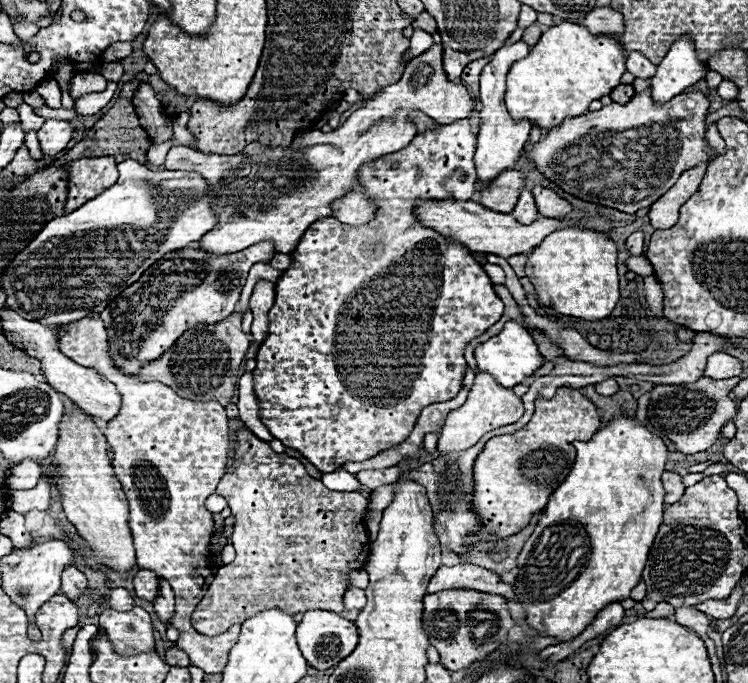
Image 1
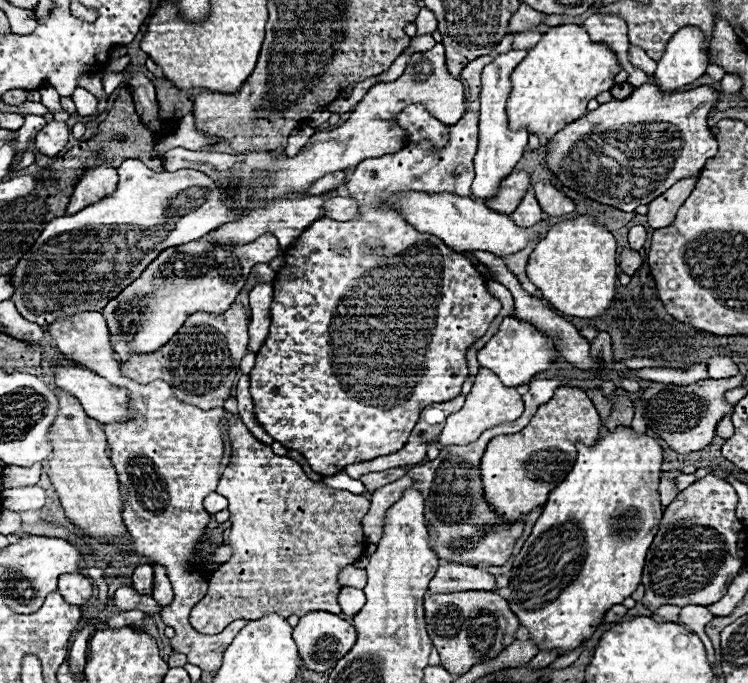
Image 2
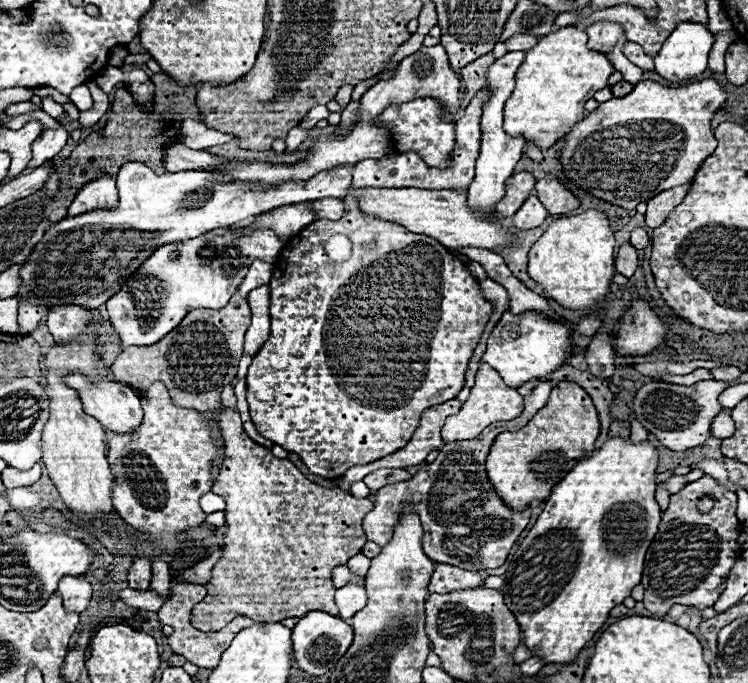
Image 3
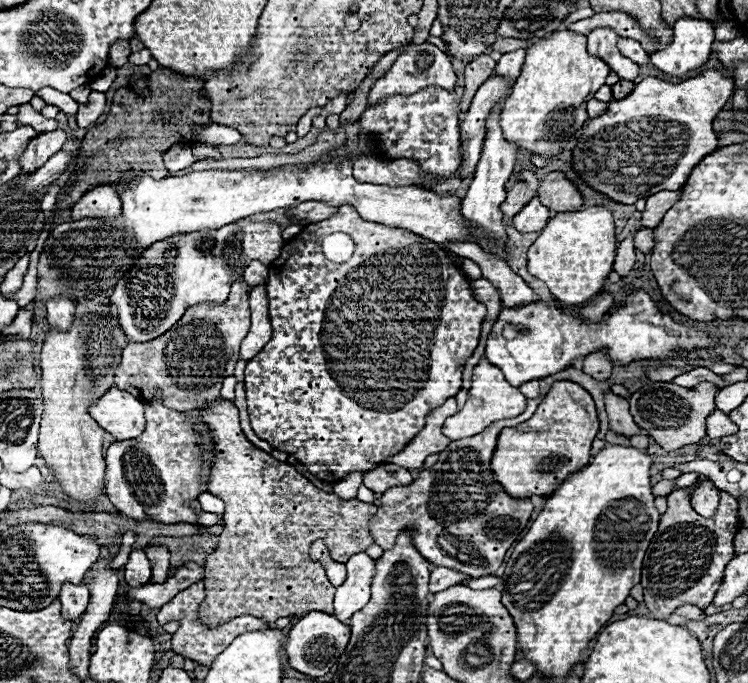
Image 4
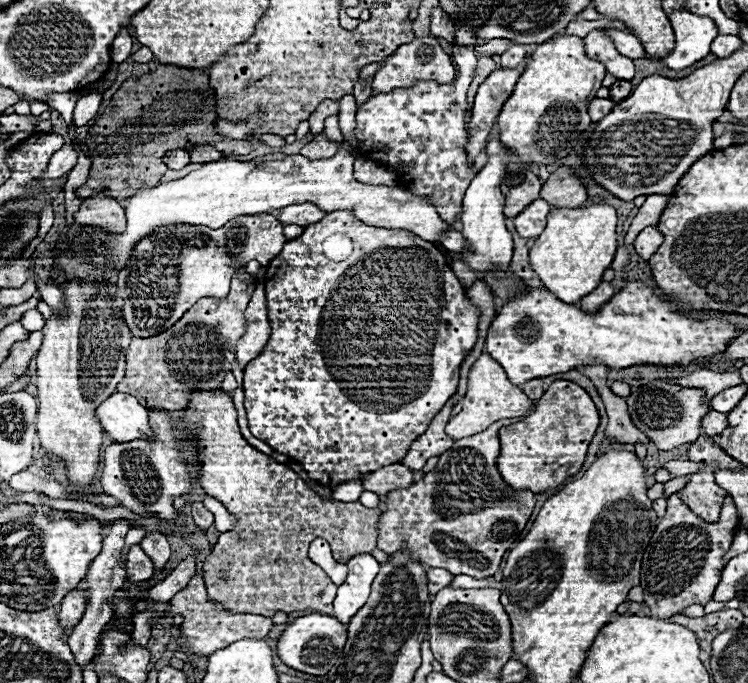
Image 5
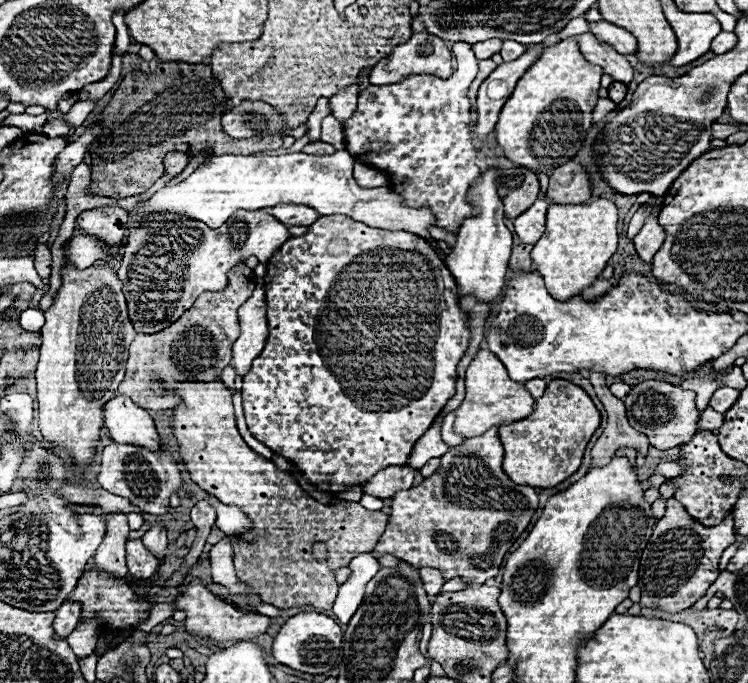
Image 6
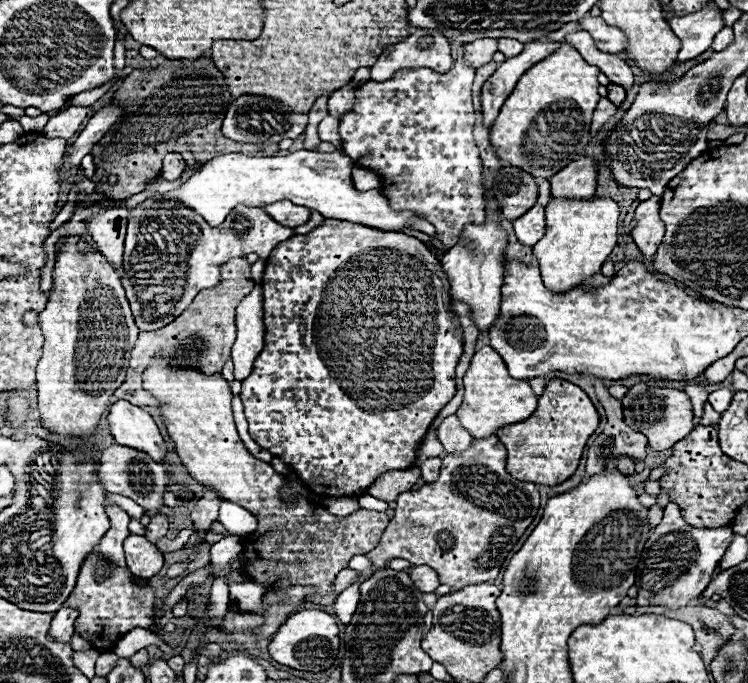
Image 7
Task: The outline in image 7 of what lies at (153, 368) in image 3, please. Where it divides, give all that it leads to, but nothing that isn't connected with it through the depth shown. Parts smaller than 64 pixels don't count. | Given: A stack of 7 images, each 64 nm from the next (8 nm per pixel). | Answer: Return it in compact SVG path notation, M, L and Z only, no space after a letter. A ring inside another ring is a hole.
M232 258L222 264L222 274L216 288L206 288L196 294L192 304L166 328L158 328L154 332L140 332L136 346L132 350L132 358L128 364L128 374L122 386L114 392L118 400L128 400L138 406L152 406L156 408L156 400L142 388L142 372L148 366L150 358L166 356L174 358L178 364L194 364L200 366L202 372L214 374L220 372L224 362L230 360L230 348L236 340L236 324L234 324L234 308L238 300L254 288L254 280L250 276L250 264L246 258Z

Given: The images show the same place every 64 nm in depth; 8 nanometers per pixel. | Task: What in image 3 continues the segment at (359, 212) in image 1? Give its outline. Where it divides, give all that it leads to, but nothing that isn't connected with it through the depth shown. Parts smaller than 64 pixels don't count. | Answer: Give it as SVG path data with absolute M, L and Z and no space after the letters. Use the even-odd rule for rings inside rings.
M322 198L310 204L316 220L338 220L344 214L344 202L338 198Z

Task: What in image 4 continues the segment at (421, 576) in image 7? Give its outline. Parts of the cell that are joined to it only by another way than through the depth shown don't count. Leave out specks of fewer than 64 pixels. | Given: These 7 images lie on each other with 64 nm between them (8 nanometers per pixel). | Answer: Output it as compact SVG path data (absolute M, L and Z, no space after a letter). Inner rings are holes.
M432 568L430 572L430 592L440 592L442 588L450 588L454 584L460 584L462 580L466 580L468 576L462 572L454 572L450 568Z

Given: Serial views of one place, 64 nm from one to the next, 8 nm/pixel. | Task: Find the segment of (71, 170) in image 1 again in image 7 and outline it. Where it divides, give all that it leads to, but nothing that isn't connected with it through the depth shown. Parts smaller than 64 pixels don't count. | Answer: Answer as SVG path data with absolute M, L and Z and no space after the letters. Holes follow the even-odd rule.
M108 208L100 216L86 220L88 234L96 242L102 256L114 266L114 270L122 276L122 248L126 234L126 216L128 208Z

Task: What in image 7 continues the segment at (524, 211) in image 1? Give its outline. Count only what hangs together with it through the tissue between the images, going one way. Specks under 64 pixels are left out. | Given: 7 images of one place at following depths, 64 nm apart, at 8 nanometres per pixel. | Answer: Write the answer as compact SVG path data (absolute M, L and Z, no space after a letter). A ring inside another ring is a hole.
M534 204L526 214L514 220L514 230L518 236L518 242L524 246L534 246L546 230L546 220L544 220L544 206Z

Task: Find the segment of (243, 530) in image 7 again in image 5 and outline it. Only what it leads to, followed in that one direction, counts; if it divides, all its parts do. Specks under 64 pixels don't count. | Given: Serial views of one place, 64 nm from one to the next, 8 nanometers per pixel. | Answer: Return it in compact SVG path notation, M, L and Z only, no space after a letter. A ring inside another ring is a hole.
M206 496L204 498L204 506L216 516L216 522L214 522L214 526L220 530L220 532L228 532L228 530L232 530L232 526L234 526L234 516L216 500L216 498L212 498L212 496Z

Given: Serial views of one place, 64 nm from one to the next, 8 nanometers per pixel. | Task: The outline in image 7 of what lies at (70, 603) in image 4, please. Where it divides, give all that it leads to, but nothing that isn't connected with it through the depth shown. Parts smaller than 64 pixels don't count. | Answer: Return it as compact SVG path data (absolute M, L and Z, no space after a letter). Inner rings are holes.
M60 608L54 618L52 618L52 626L50 626L50 636L58 642L70 642L72 634L74 634L74 620L78 618L78 612L74 608Z

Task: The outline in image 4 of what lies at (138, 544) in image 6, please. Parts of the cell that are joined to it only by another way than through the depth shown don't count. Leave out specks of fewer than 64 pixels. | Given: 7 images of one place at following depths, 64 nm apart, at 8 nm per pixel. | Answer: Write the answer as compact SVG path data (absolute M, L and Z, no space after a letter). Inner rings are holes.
M132 550L130 560L124 566L124 578L130 588L138 588L150 582L152 570L150 570L150 560L146 558L144 550Z

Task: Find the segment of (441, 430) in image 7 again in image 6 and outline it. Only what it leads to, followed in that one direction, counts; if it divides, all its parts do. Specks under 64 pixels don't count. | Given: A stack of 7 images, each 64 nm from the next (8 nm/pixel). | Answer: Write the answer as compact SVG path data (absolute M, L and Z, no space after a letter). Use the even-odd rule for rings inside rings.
M448 414L444 418L444 424L442 424L442 440L448 444L450 450L456 448L456 446L460 446L460 444L464 444L464 440L466 440L460 434L454 432L454 414Z

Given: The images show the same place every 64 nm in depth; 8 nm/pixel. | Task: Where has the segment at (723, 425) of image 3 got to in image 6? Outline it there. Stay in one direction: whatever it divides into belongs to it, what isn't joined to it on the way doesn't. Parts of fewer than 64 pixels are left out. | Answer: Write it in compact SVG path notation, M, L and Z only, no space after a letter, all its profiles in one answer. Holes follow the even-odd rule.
M710 406L700 414L700 422L698 422L698 428L700 430L718 430L722 426L722 416L724 414L718 414L716 410L712 410Z

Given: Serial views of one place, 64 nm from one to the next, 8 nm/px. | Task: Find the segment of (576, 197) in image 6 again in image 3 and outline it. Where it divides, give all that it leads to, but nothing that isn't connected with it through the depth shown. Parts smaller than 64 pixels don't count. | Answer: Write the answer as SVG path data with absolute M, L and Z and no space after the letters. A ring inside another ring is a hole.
M548 174L546 178L538 180L534 190L546 210L554 216L568 214L580 206L580 200L554 174Z

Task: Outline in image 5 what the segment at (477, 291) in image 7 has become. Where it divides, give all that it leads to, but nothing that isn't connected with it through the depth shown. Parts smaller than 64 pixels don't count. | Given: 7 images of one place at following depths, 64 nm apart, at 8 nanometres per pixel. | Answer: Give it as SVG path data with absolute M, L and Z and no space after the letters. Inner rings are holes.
M498 136L488 142L486 146L488 162L486 166L476 174L470 188L464 196L464 212L462 212L462 236L468 242L468 250L460 252L460 258L454 258L450 268L462 282L462 286L468 290L474 282L482 280L486 272L494 272L496 276L502 276L508 270L510 258L512 258L512 234L504 226L504 196L500 192L500 184L506 176L504 162L510 158L508 150L500 144Z

